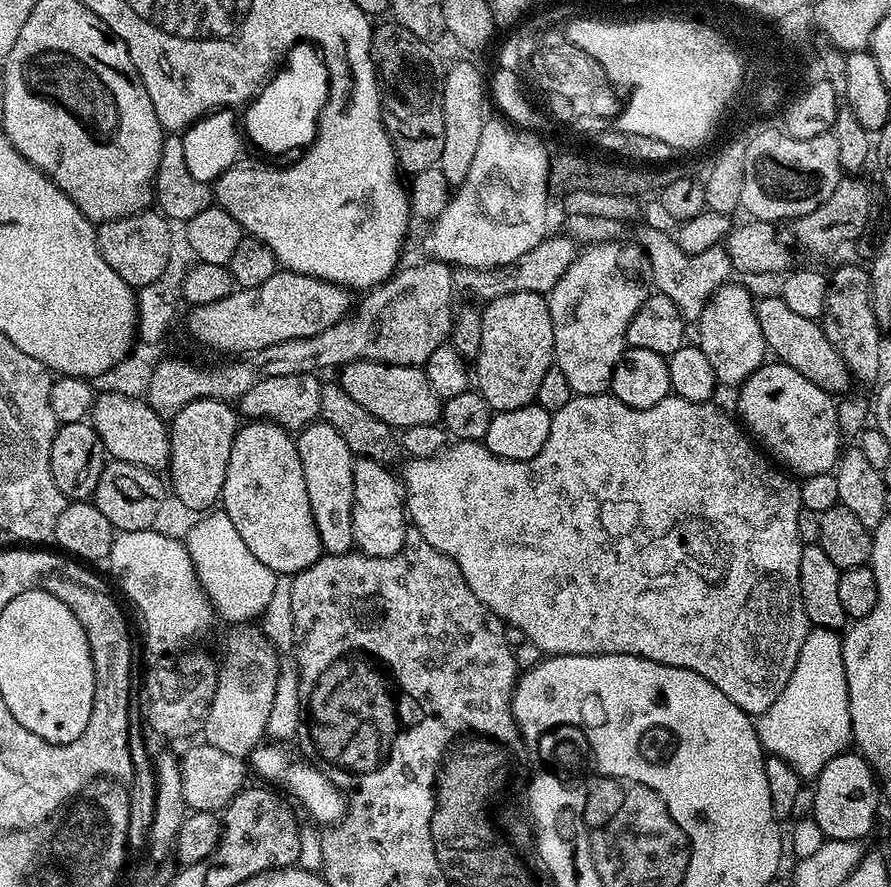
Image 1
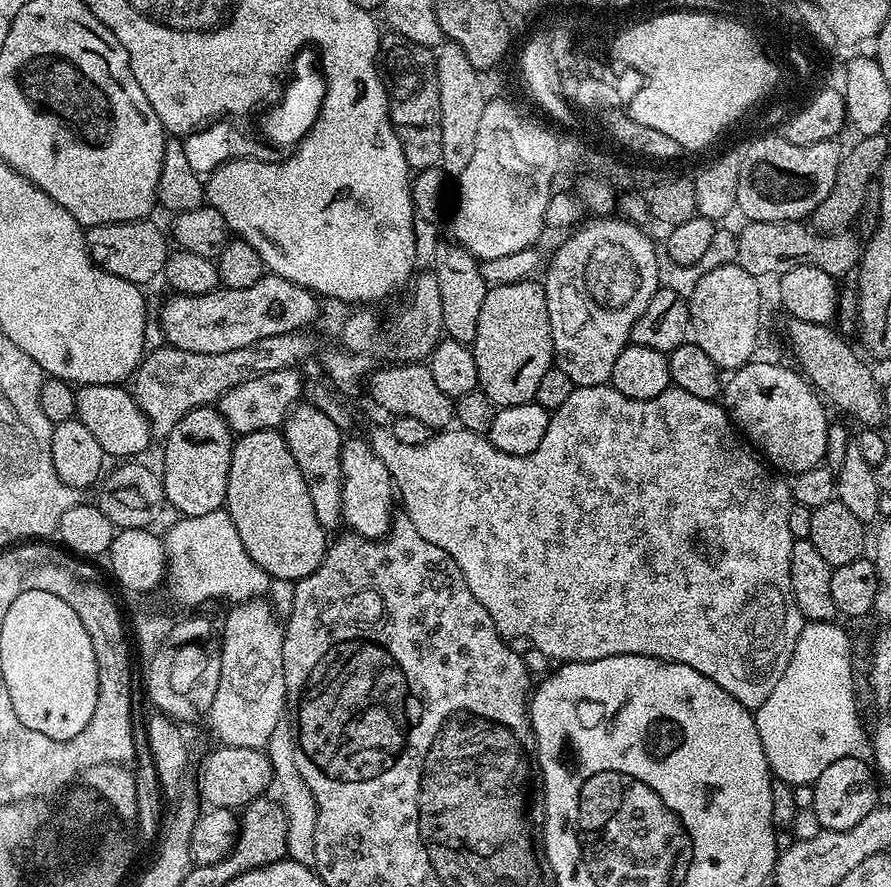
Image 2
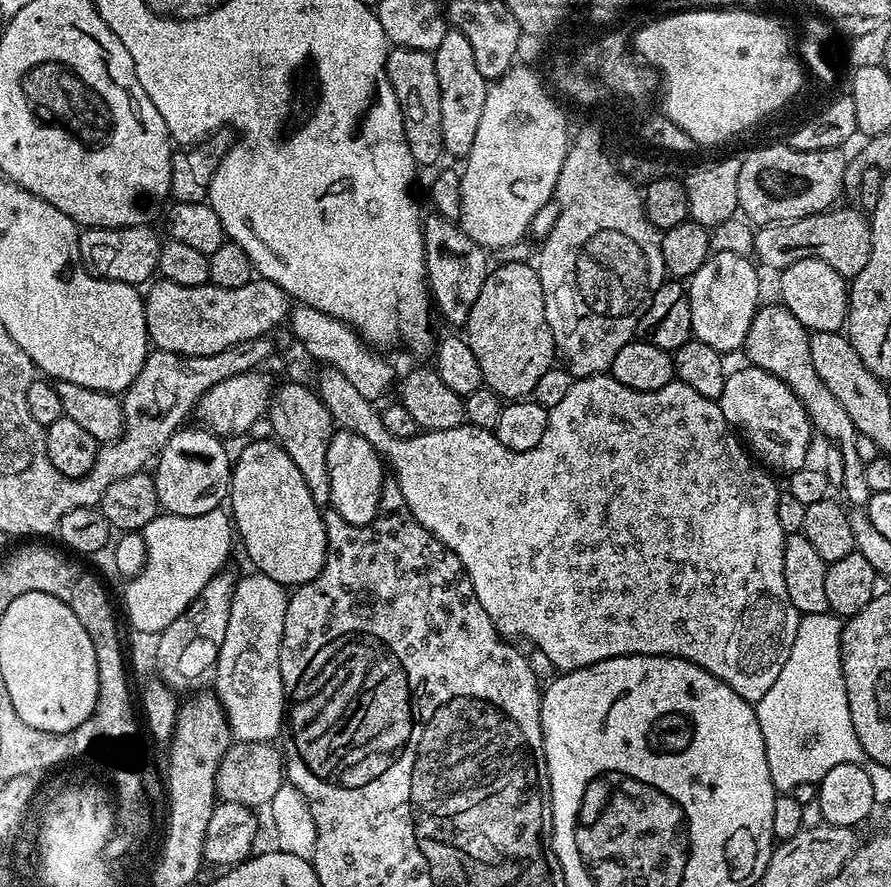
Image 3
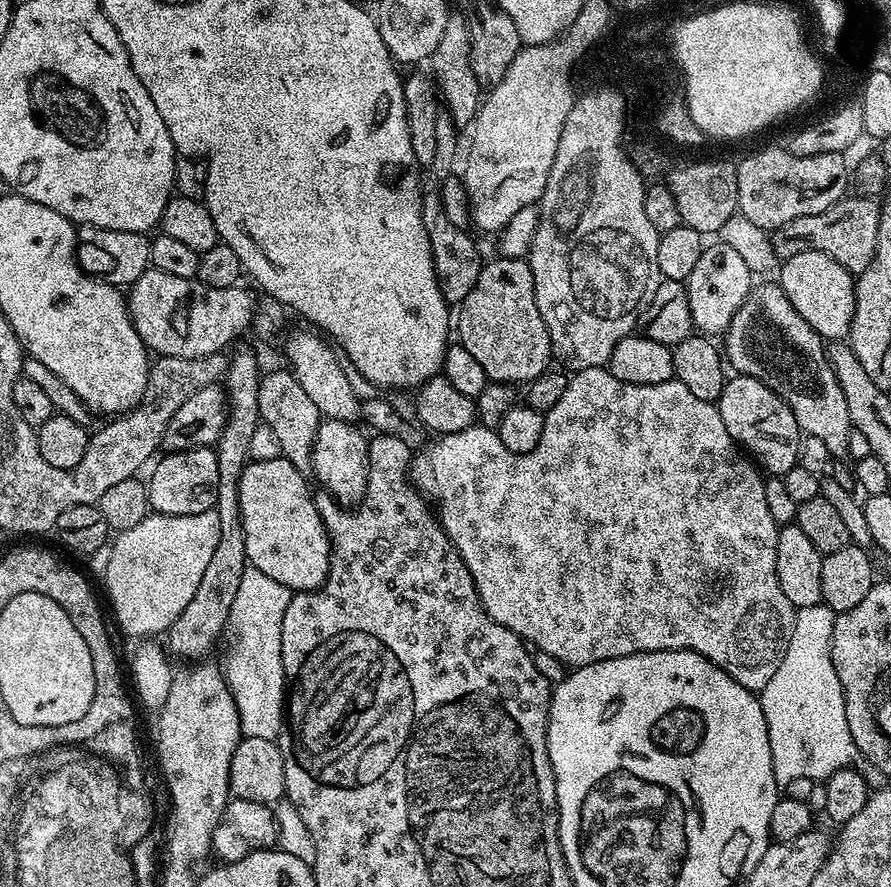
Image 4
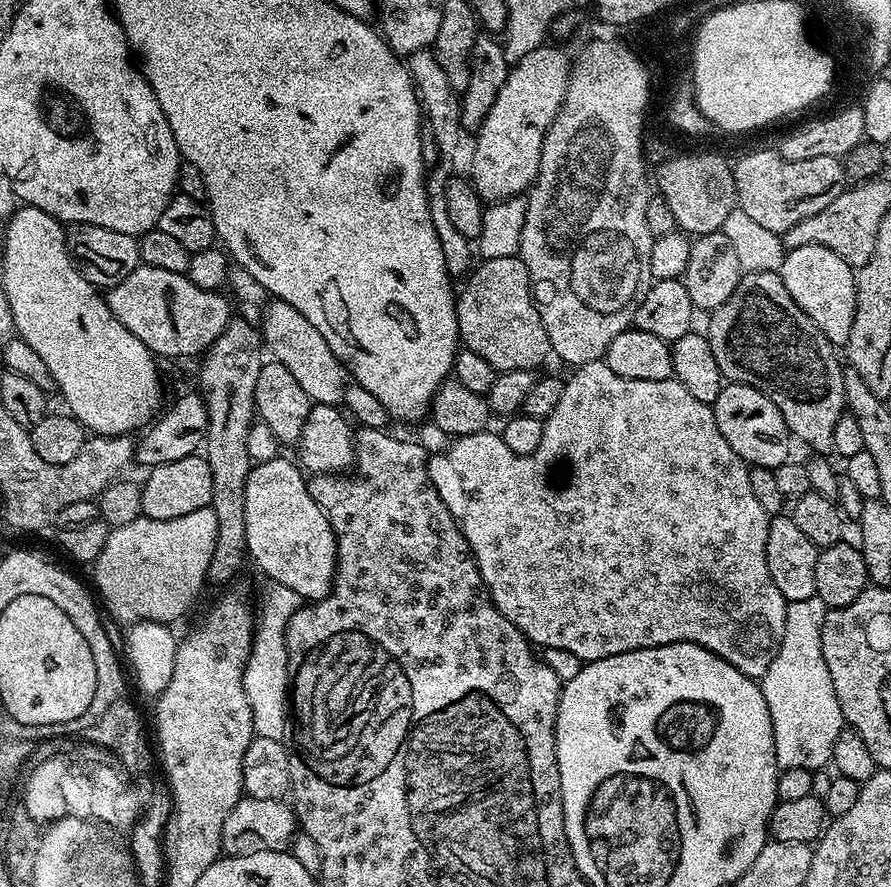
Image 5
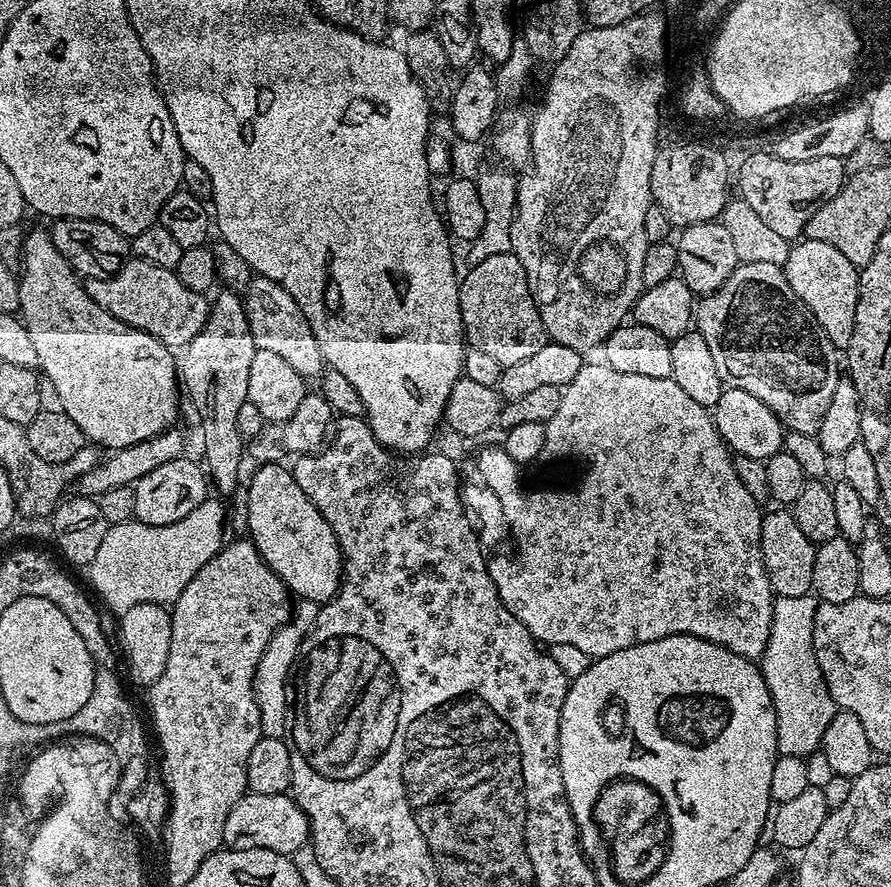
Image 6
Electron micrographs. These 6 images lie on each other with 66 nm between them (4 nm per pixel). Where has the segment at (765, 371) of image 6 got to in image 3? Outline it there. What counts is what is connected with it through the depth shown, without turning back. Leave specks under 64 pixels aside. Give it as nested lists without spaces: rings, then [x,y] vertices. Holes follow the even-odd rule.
[[[779,302],[773,304],[765,303],[757,308],[756,316],[752,319],[752,325],[748,331],[748,337],[744,340],[743,351],[748,352],[747,363],[754,368],[761,368],[786,382],[794,390],[804,409],[808,412],[808,417],[812,420],[813,429],[820,432],[834,442],[835,447],[842,450],[844,465],[838,473],[839,483],[844,483],[843,499],[847,501],[853,509],[863,509],[872,497],[872,492],[866,484],[866,470],[862,458],[858,458],[858,433],[854,422],[850,422],[850,414],[846,414],[842,402],[834,398],[834,394],[826,388],[826,382],[818,376],[818,370],[814,368],[814,358],[810,356],[809,331],[790,314],[790,310]]]

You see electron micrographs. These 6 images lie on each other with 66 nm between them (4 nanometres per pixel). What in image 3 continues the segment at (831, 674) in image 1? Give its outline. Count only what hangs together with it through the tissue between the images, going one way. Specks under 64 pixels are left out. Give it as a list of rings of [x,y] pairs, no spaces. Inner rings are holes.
[[[829,610],[822,614],[803,614],[798,622],[798,634],[794,634],[794,646],[790,646],[790,658],[786,658],[786,666],[782,666],[782,671],[778,673],[778,678],[762,698],[755,701],[756,717],[758,726],[762,730],[762,742],[766,746],[766,762],[770,766],[770,782],[774,782],[777,793],[791,794],[794,786],[806,786],[807,784],[819,785],[830,770],[839,764],[862,764],[869,763],[866,750],[862,750],[862,742],[858,742],[858,734],[854,734],[854,722],[850,722],[850,702],[846,698],[846,682],[842,674],[842,650],[840,649],[840,639],[844,629],[844,620],[837,616],[835,612]]]

